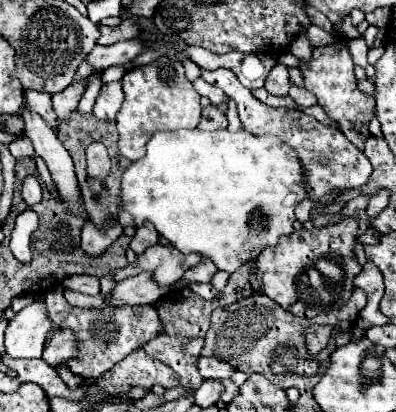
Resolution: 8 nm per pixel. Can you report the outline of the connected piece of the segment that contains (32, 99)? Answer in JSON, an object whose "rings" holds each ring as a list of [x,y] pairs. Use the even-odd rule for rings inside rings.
{"rings":[[[26,90],[26,100],[28,100],[28,108],[32,108],[34,112],[38,112],[46,124],[56,130],[56,114],[54,114],[54,108],[52,108],[52,96],[50,94],[44,94],[44,92],[32,92],[32,90]]]}

